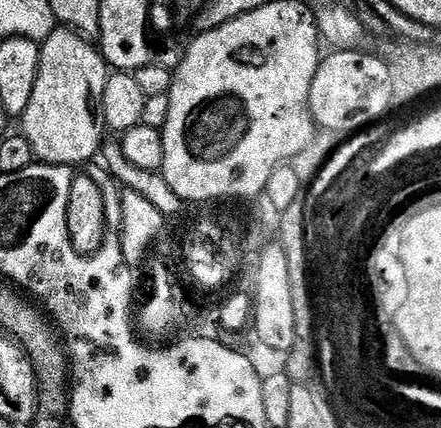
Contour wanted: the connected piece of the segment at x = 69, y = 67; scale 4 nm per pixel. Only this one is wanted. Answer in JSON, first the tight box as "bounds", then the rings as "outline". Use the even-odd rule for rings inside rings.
{"bounds":[19,28,109,166],"outline":[[[56,28],[40,45],[33,95],[19,122],[32,157],[42,165],[81,166],[99,148],[98,121],[96,113],[93,114],[92,100],[93,94],[102,93],[109,77],[109,67],[100,51],[90,44],[82,35]]]}

